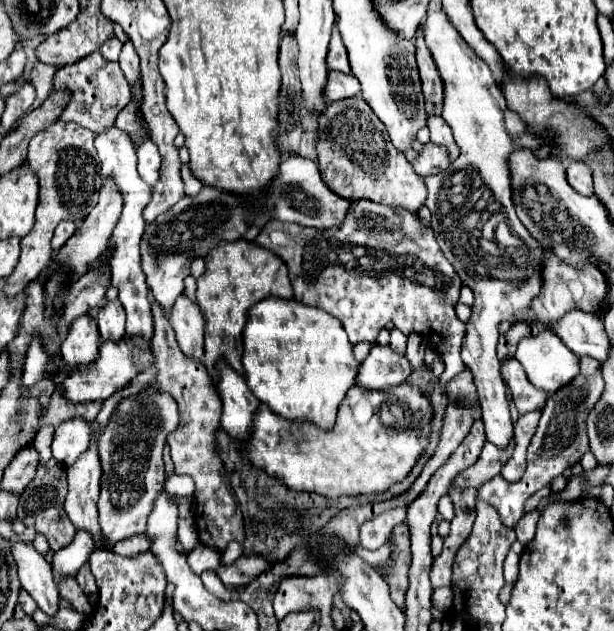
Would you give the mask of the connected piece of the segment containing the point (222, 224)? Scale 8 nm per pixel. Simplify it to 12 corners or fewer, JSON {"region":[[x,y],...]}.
{"region":[[203,187],[147,225],[141,267],[171,313],[195,257],[247,231],[237,195]]}

